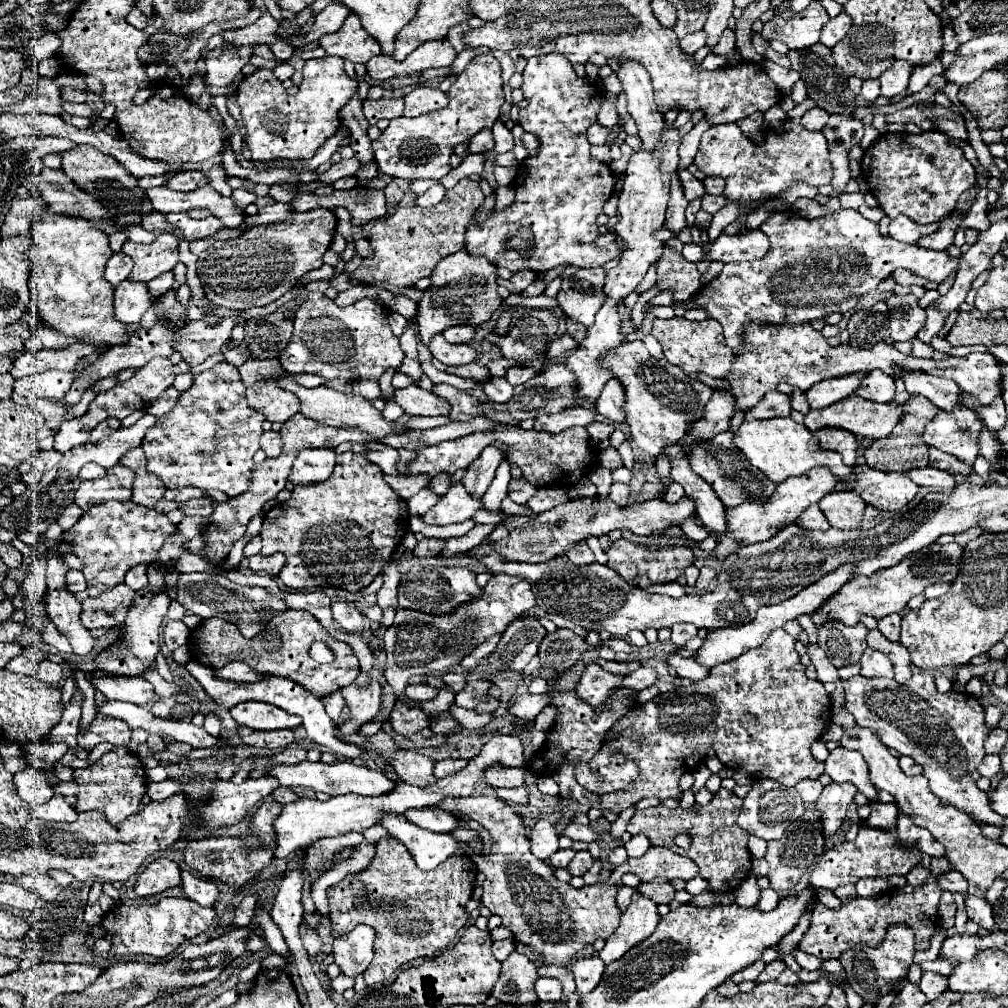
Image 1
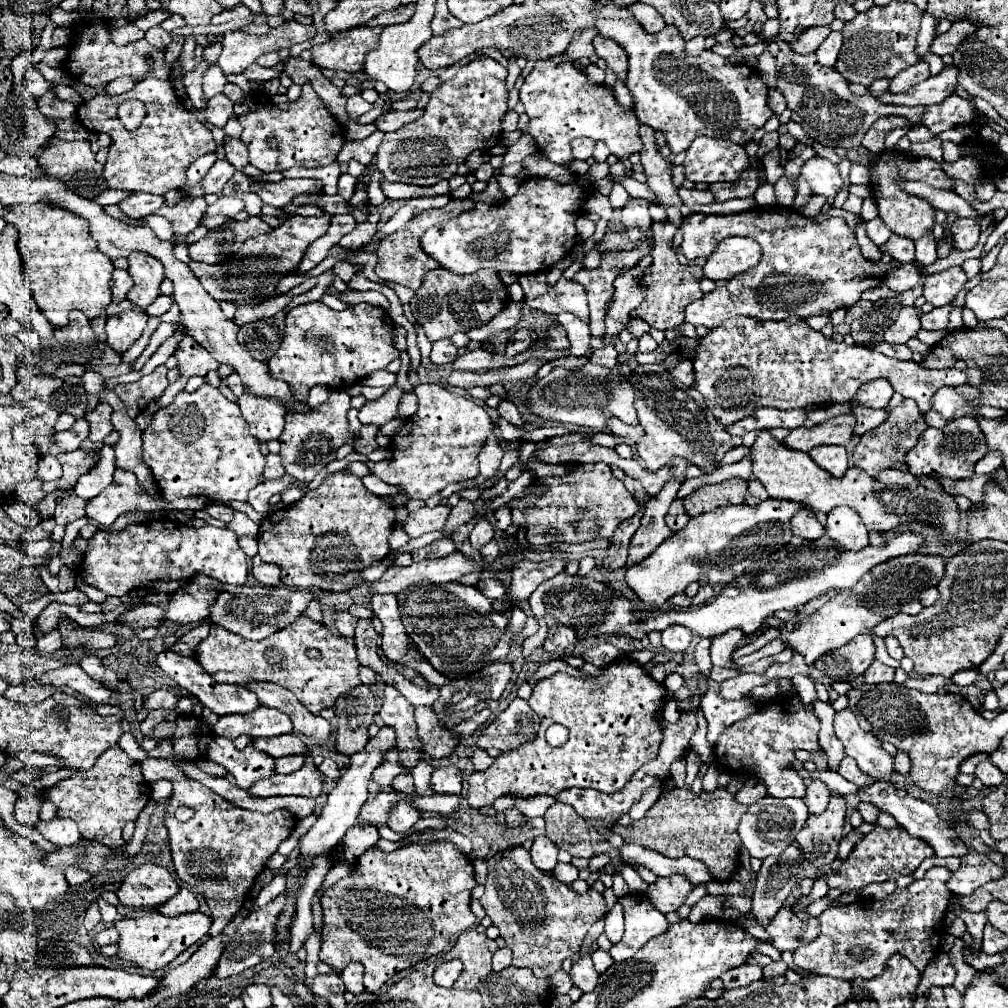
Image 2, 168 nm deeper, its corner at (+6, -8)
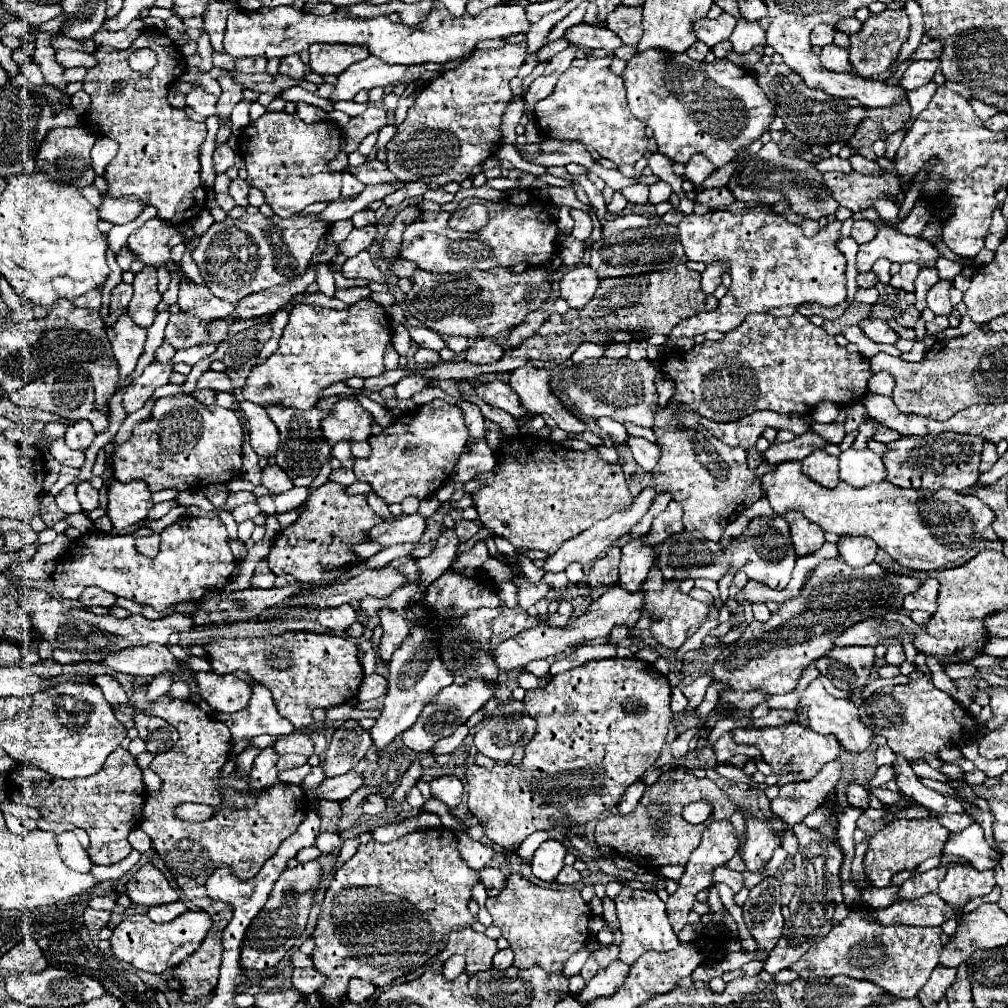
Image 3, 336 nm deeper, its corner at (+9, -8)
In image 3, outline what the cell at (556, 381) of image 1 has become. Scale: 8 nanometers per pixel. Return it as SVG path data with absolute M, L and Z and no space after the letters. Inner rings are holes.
M593 359L579 365L561 367L557 377L551 379L551 389L557 399L573 405L581 415L589 419L609 417L619 423L635 423L639 427L653 427L653 405L657 403L655 377L659 369L649 365L649 361L625 359Z

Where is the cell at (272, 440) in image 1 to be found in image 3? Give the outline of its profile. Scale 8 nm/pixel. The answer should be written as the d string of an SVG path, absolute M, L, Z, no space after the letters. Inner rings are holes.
M267 465L263 469L263 483L261 485L265 485L275 495L285 493L285 491L289 491L293 487L291 479L281 471L279 465Z

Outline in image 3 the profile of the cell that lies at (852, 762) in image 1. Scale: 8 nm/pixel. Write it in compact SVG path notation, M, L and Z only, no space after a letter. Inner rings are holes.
M977 823L969 825L961 833L949 833L949 837L943 845L943 855L965 857L979 871L993 869L999 859L999 855L987 845L987 841L983 837L983 829Z

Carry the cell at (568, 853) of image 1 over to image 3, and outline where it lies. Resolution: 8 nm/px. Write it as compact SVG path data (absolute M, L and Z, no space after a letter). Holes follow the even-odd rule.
M563 867L561 869L561 873L557 875L557 881L559 883L579 883L581 881L581 875L579 875L579 871L575 871L573 867Z

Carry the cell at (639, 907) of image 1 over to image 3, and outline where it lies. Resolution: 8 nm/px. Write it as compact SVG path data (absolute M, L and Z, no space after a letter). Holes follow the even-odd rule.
M625 887L615 897L615 905L617 905L617 919L619 919L619 925L621 925L621 933L623 933L623 941L619 945L621 947L619 959L623 963L631 965L645 951L671 951L671 949L677 947L679 939L669 925L663 901L655 893Z

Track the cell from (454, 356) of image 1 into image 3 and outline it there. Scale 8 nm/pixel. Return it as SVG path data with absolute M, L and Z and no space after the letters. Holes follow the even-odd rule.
M477 339L465 351L465 359L477 365L491 365L503 357L503 347L493 339Z

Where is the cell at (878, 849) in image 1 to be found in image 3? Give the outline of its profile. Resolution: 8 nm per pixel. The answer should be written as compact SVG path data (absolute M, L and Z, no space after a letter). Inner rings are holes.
M895 819L885 829L881 829L871 837L863 859L865 875L875 887L887 887L895 873L911 871L925 859L939 855L945 839L947 839L947 829L941 827L935 819L911 819L911 821Z

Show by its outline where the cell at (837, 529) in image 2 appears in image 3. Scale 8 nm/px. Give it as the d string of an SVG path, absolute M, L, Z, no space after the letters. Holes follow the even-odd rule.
M839 537L837 549L841 553L841 559L847 561L847 565L865 567L873 563L877 543L867 537Z

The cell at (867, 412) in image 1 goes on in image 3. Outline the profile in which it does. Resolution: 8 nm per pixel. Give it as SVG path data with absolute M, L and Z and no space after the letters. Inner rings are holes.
M807 431L789 443L771 445L765 453L761 453L761 457L771 465L777 465L783 461L803 461L811 451L825 449L825 445L827 445L827 441L823 437L819 437L819 433Z

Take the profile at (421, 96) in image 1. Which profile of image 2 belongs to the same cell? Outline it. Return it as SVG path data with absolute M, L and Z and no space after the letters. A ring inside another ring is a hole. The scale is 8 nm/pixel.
M390 111L378 117L376 121L376 129L390 133L390 131L398 131L400 127L404 127L406 123L418 119L422 115L422 111Z

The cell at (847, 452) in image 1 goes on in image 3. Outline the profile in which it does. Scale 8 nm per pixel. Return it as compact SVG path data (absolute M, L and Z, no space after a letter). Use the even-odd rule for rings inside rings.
M825 449L813 451L809 457L803 461L803 473L817 481L819 485L833 489L839 483L839 473L837 473L837 457L829 455Z

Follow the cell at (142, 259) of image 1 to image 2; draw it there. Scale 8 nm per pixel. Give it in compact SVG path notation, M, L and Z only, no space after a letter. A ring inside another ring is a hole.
M134 253L128 257L130 267L128 273L134 279L134 287L128 291L128 301L132 301L138 309L146 311L146 307L160 295L160 283L164 281L164 267L154 257L146 253Z

